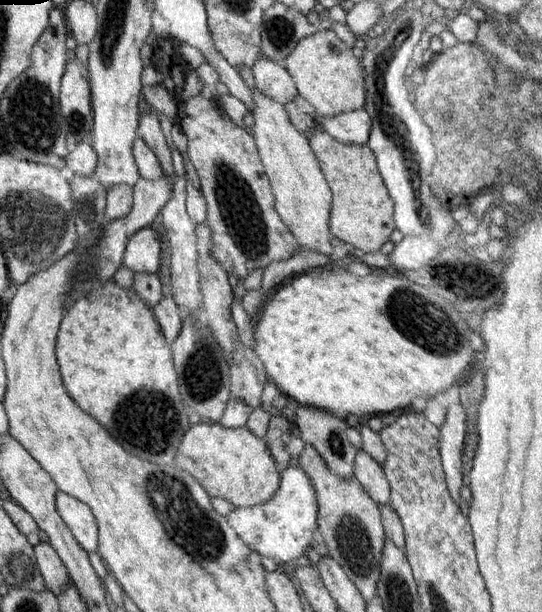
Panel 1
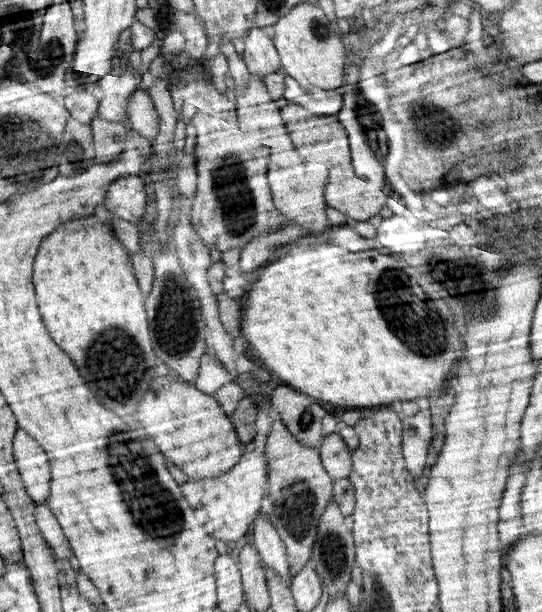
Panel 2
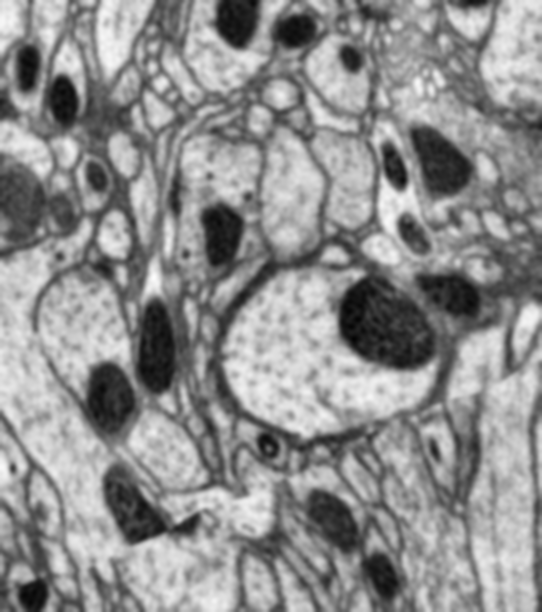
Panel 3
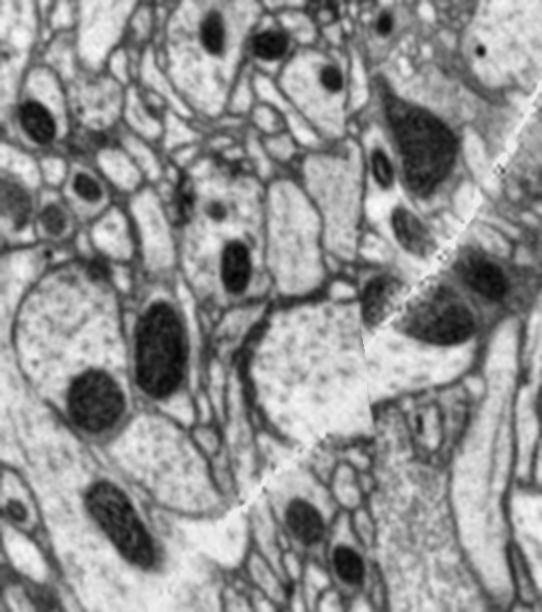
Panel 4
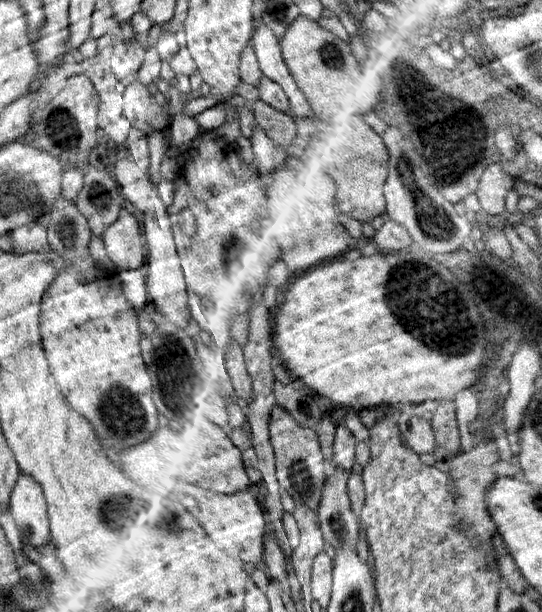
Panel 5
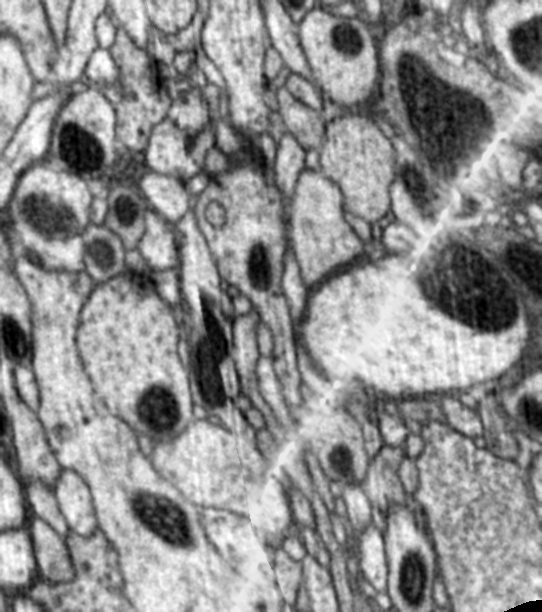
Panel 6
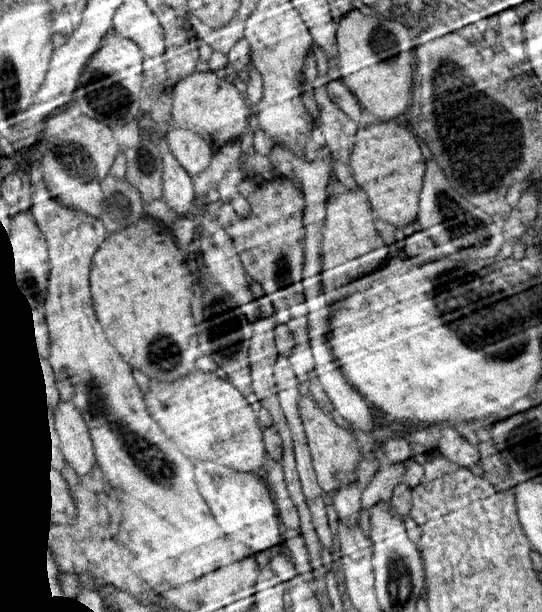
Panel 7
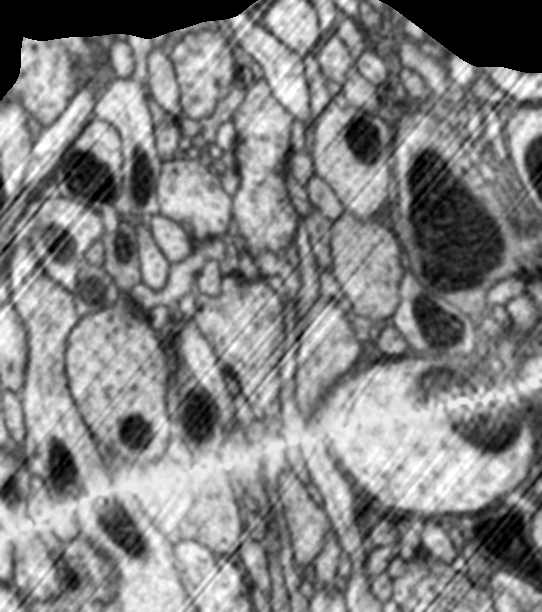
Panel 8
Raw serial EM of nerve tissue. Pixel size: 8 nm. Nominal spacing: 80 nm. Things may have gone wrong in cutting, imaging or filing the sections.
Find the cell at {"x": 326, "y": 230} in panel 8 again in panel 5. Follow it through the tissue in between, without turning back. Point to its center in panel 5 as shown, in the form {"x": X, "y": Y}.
{"x": 280, "y": 127}

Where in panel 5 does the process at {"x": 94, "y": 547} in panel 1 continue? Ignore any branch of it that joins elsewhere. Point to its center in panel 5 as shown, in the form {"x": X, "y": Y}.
{"x": 28, "y": 506}

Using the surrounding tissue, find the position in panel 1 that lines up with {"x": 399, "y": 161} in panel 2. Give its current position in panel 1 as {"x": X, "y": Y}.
{"x": 432, "y": 183}

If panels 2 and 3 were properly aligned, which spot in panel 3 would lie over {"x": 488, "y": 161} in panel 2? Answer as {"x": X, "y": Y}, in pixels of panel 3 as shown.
{"x": 494, "y": 198}

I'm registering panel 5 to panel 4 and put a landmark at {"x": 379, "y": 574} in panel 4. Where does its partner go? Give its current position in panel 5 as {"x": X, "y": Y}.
{"x": 368, "y": 543}

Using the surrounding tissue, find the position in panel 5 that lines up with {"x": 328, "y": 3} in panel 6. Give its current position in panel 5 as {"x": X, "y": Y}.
{"x": 310, "y": 18}

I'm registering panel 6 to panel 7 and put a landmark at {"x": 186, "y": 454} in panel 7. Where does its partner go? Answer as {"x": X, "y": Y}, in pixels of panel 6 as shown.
{"x": 187, "y": 503}

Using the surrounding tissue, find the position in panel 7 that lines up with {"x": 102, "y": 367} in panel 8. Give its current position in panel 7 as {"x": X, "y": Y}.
{"x": 127, "y": 285}

